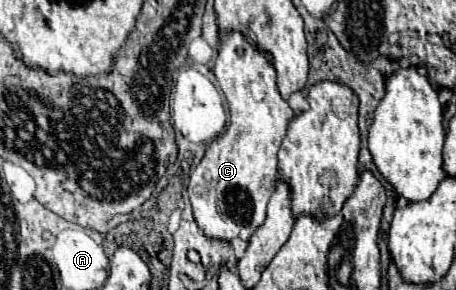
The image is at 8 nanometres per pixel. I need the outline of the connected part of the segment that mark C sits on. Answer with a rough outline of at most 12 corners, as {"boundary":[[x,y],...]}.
{"boundary":[[239,32],[213,72],[229,126],[187,192],[207,238],[249,242],[293,110]]}

